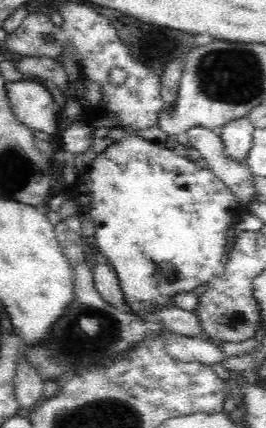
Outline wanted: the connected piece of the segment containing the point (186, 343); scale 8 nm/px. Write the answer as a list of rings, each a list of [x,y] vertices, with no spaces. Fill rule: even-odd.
[[[170,333],[165,341],[165,348],[167,354],[178,361],[197,361],[210,366],[221,362],[226,357],[218,343],[182,334]]]

